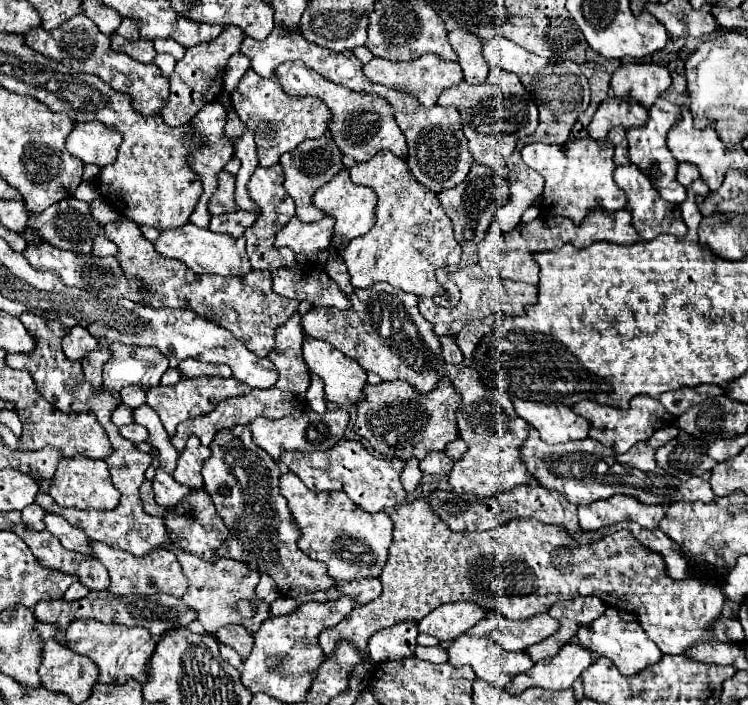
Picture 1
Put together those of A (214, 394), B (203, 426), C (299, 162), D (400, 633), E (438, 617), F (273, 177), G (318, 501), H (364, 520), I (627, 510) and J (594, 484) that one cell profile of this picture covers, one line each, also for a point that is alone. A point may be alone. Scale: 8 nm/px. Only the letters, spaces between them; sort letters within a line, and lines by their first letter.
A
B
C
D
E
F
G H
I
J

